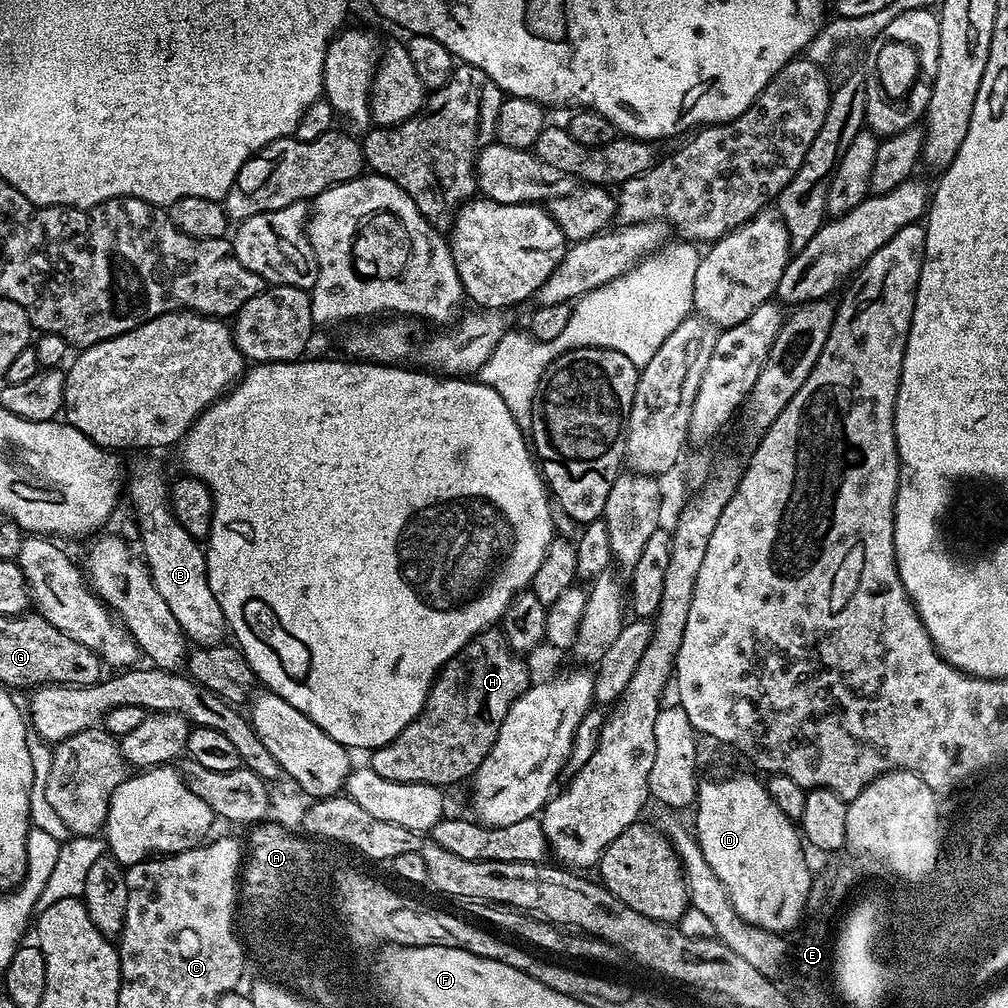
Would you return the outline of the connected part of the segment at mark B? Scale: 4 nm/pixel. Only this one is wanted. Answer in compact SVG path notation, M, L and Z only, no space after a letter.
M140 464L132 472L132 481L126 484L126 500L132 503L136 511L136 524L140 527L140 544L144 547L142 559L148 565L148 573L162 598L166 598L166 606L170 606L174 618L178 618L178 626L182 626L184 635L196 646L207 646L221 643L226 636L226 625L222 606L218 606L218 598L214 598L214 590L208 585L206 558L201 541L196 540L186 530L182 530L182 522L174 518L168 502L169 481L152 464Z

